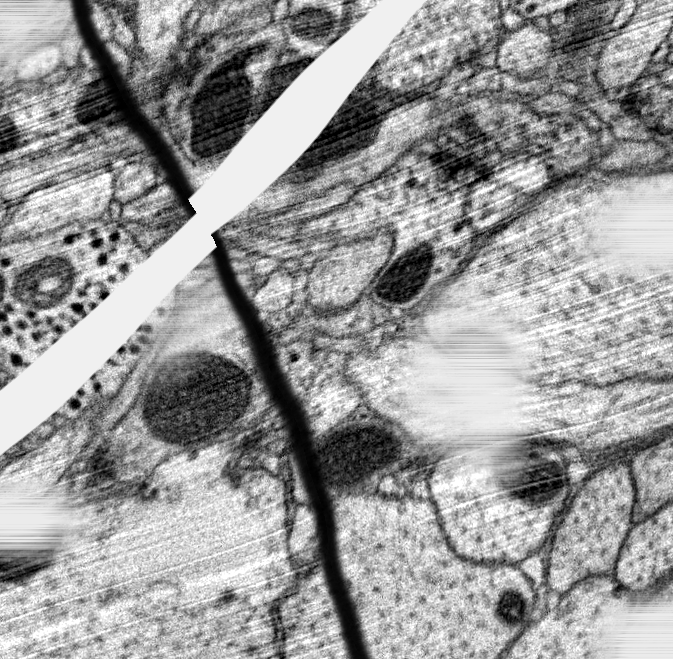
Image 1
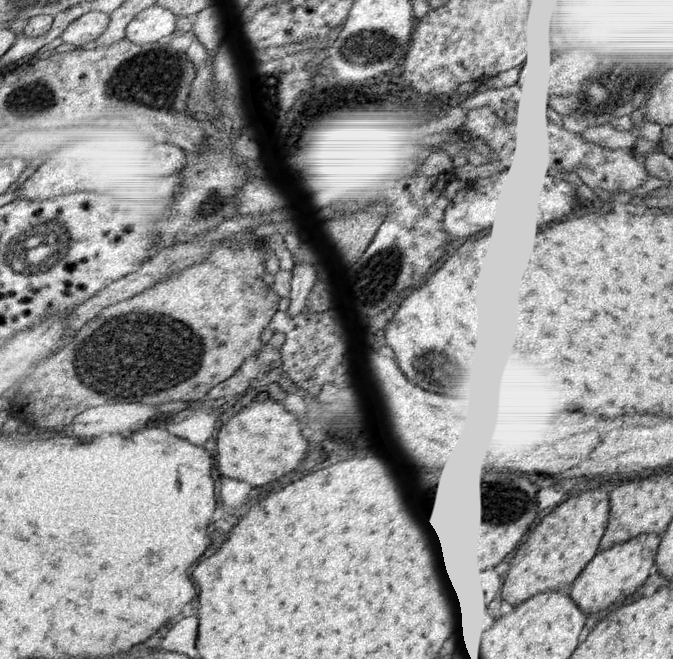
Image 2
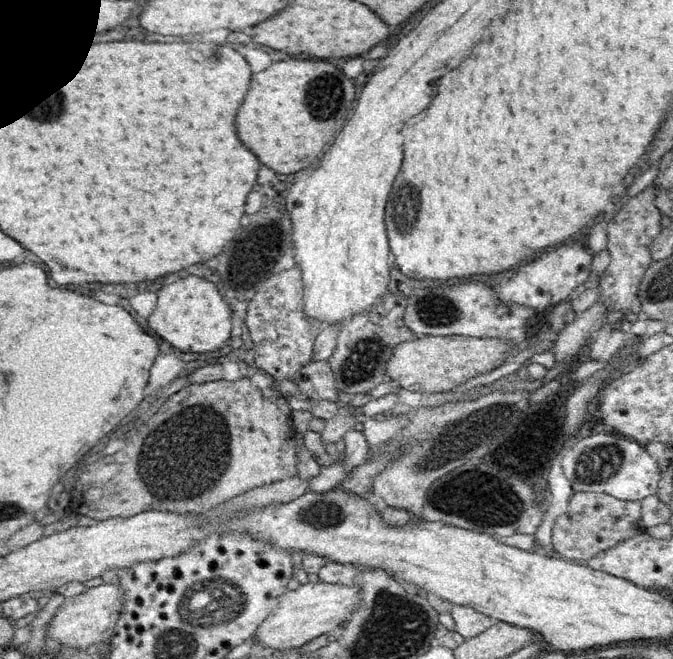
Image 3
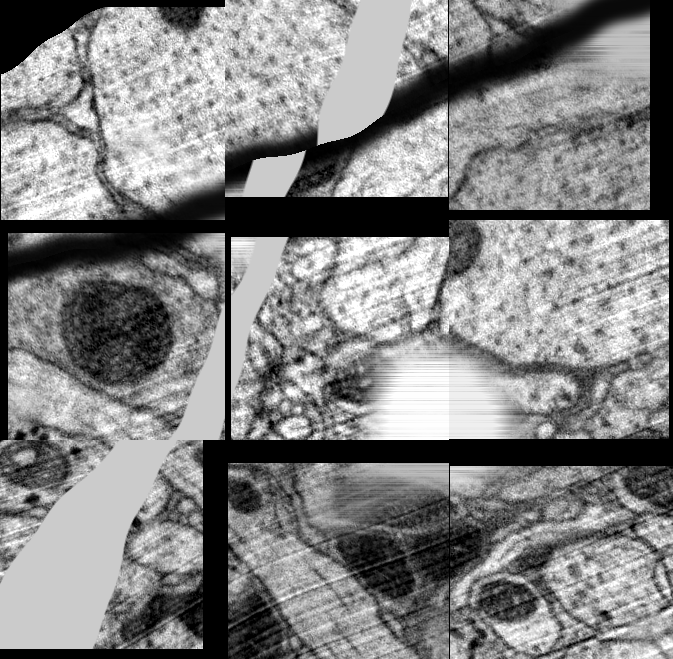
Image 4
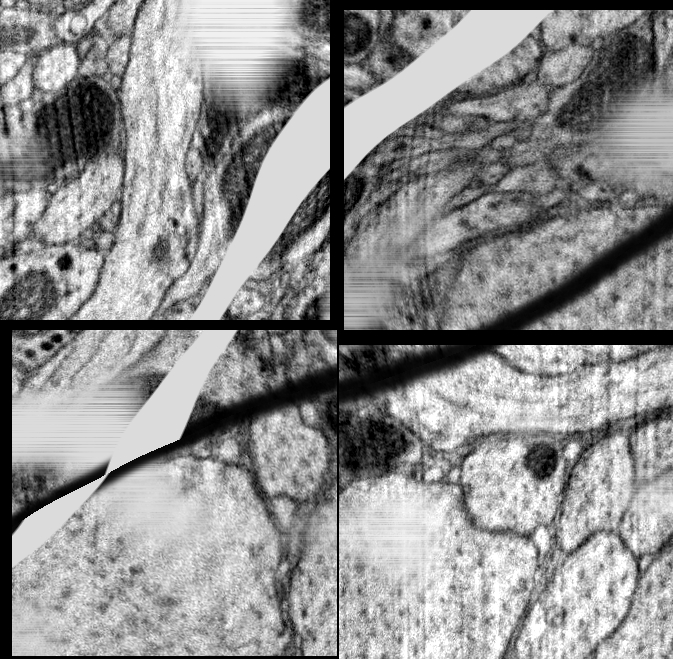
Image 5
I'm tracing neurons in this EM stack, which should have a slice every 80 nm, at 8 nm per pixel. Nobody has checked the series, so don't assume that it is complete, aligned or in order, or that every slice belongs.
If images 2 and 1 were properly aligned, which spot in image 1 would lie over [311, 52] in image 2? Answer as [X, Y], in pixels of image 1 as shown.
[261, 33]

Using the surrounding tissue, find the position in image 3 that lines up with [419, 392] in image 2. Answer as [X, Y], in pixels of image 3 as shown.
[381, 201]

